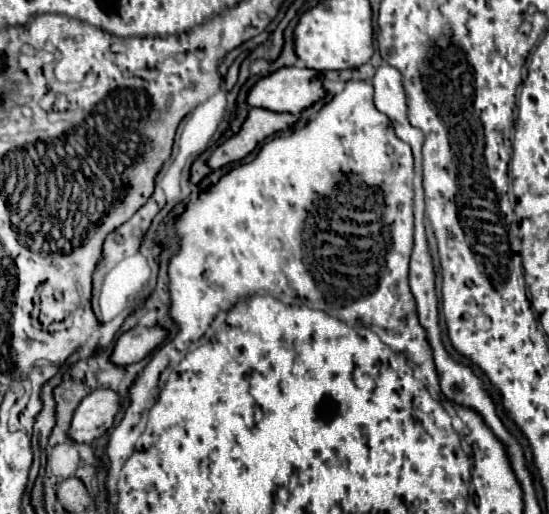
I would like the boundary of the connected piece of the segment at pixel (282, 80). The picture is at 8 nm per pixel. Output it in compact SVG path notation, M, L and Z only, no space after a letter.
M279 68L271 72L269 76L261 78L247 94L247 104L265 108L271 112L289 112L289 114L299 114L303 108L309 108L313 102L319 102L325 94L323 88L323 78L319 72L309 70L309 68Z

